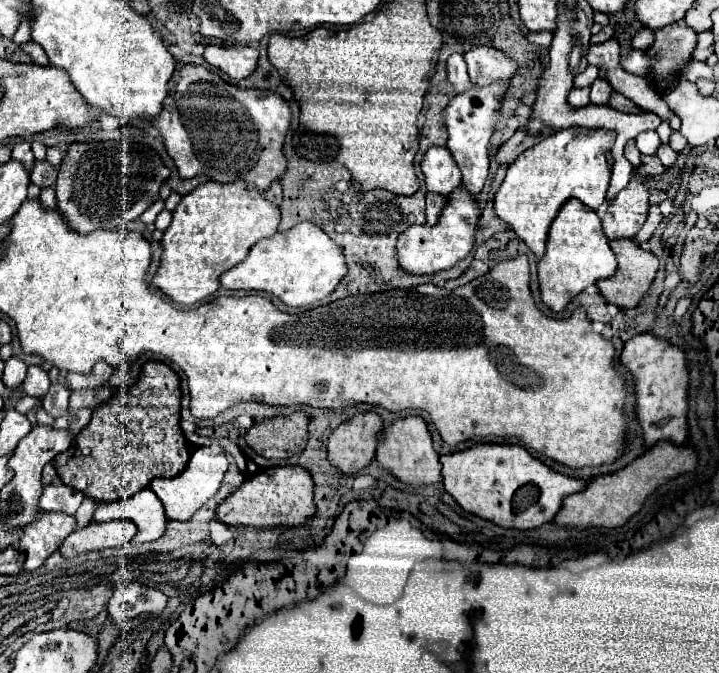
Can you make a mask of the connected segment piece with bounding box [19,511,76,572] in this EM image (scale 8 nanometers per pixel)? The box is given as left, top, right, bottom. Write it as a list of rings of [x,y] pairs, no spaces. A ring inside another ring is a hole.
[[[44,512],[38,522],[24,528],[19,550],[26,556],[24,570],[34,572],[44,566],[46,558],[52,556],[66,536],[76,530],[76,518],[62,512]]]

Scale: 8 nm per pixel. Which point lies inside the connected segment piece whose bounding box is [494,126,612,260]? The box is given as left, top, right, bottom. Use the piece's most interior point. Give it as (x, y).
(571, 163)

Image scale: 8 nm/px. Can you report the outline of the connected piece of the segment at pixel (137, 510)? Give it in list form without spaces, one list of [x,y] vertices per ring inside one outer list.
[[[150,488],[134,494],[128,500],[104,504],[104,508],[96,508],[94,512],[94,522],[106,522],[118,518],[132,520],[138,526],[134,544],[158,540],[164,534],[168,522],[164,516],[164,506],[160,504],[158,496]]]

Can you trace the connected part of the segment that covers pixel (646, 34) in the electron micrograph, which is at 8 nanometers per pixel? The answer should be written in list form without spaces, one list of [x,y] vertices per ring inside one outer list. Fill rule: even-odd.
[[[642,28],[634,34],[632,38],[632,48],[638,48],[638,50],[644,50],[648,44],[652,44],[652,30],[648,28]]]

